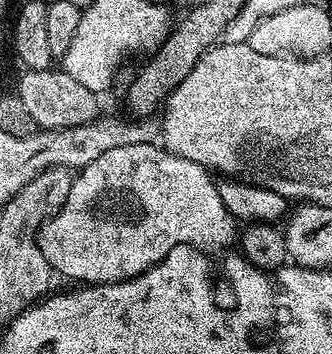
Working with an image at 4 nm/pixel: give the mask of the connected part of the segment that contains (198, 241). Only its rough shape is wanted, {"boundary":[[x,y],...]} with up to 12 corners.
{"boundary":[[108,150],[37,233],[82,285],[234,247],[208,168]]}

